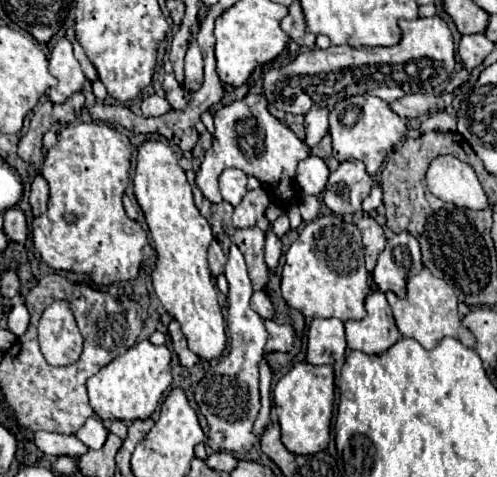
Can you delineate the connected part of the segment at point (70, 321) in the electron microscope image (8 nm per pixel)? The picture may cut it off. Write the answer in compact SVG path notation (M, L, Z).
M70 300L52 302L38 324L40 350L48 364L70 366L82 356L82 334L74 320Z

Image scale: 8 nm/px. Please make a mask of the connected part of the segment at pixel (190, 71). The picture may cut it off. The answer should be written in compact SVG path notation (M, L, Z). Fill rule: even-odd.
M190 42L188 52L186 52L186 66L184 66L184 72L186 72L184 88L186 90L196 92L202 86L202 66L204 66L204 60L200 54L200 46L196 42Z

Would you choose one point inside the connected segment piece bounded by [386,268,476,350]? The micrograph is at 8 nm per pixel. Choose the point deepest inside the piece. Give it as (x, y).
(428, 313)

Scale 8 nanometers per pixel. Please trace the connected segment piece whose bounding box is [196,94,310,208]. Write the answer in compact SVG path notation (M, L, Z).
M248 94L242 100L236 100L228 106L222 106L214 112L214 140L212 148L206 150L206 156L200 164L200 170L196 172L196 184L202 190L202 194L214 202L222 202L220 188L218 188L218 176L224 168L240 168L248 176L256 176L264 188L270 190L270 194L278 200L282 208L296 202L298 190L294 188L294 174L300 160L310 156L308 146L278 118L274 118L266 108L266 98L260 94Z

